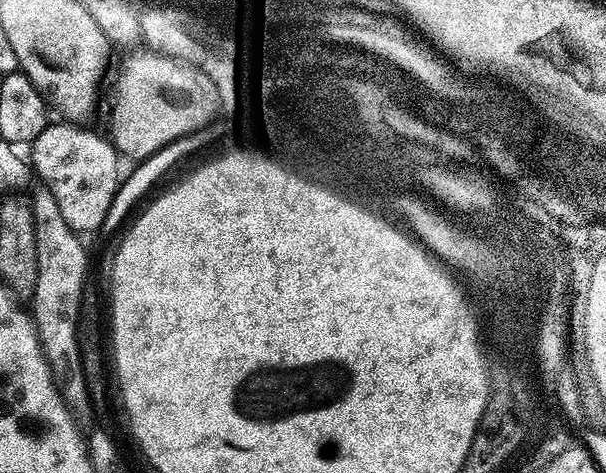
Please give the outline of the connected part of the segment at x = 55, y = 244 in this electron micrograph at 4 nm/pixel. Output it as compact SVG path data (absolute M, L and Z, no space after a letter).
M39 187L29 197L32 215L35 217L37 247L37 279L34 292L29 297L29 312L39 333L39 342L43 345L43 355L51 375L55 378L55 387L63 398L63 404L72 414L87 413L89 409L86 383L82 375L82 359L79 357L78 321L79 306L82 303L83 286L88 284L87 253L78 241L76 230L65 223L57 207L57 199L45 187Z

